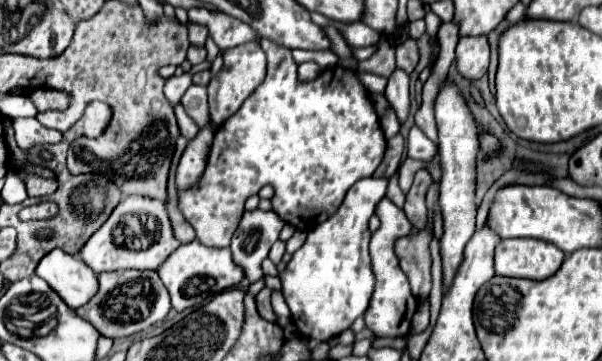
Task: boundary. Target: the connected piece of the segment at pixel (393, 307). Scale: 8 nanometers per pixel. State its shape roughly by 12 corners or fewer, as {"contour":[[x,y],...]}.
{"contour":[[389,198],[369,252],[375,292],[365,326],[383,338],[411,330],[417,298],[399,268],[393,240],[411,230]]}

